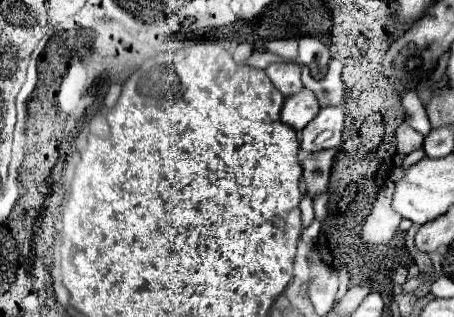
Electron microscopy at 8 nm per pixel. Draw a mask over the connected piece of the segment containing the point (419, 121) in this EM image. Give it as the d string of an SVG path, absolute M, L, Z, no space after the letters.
M402 90L402 104L406 110L406 122L418 130L422 136L428 136L430 132L430 122L428 122L428 114L426 108L422 106L418 92L416 90Z

